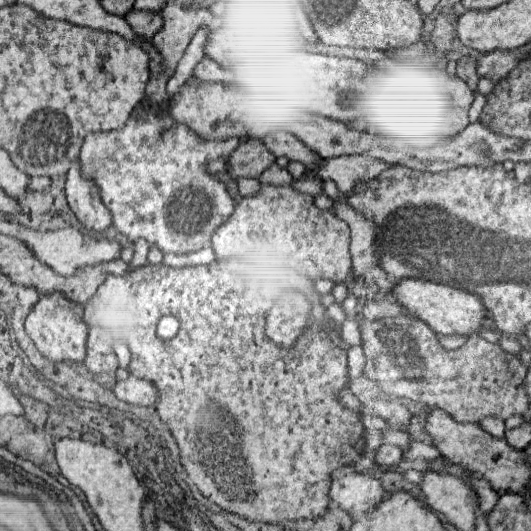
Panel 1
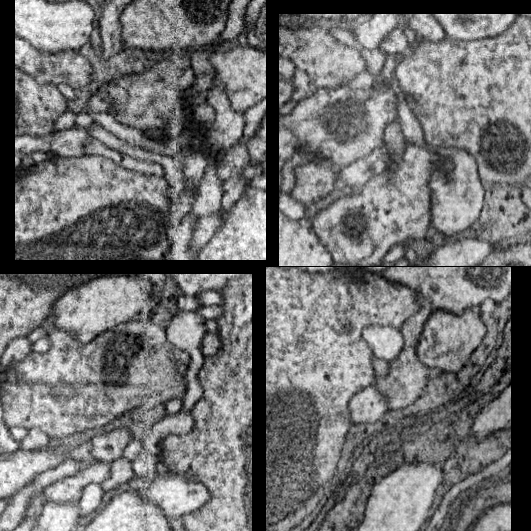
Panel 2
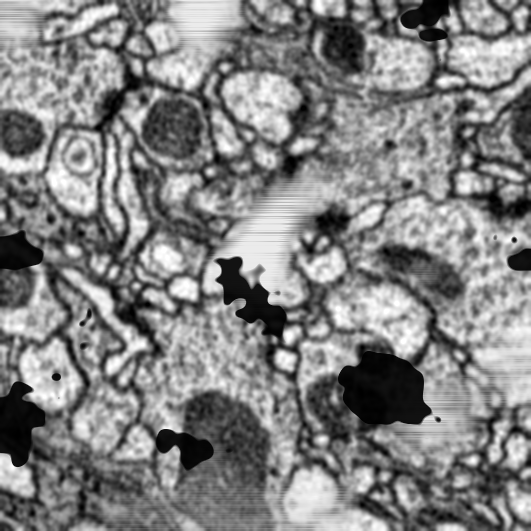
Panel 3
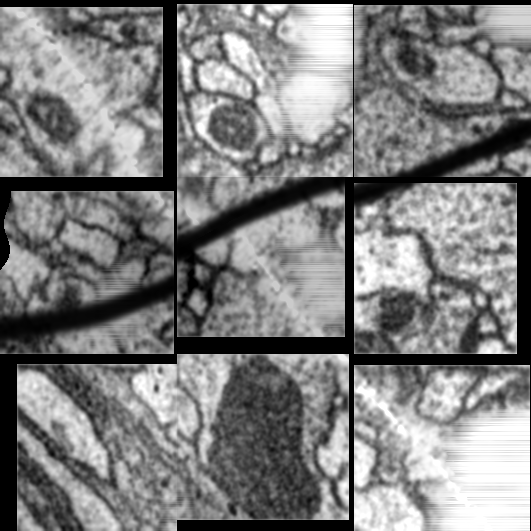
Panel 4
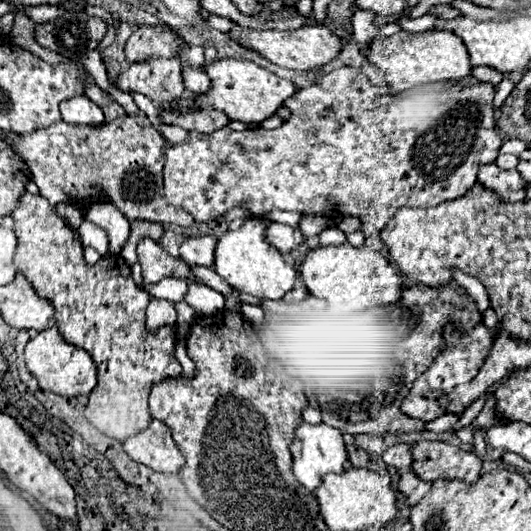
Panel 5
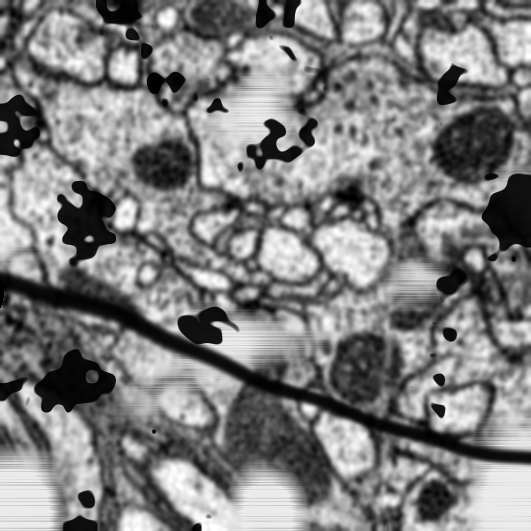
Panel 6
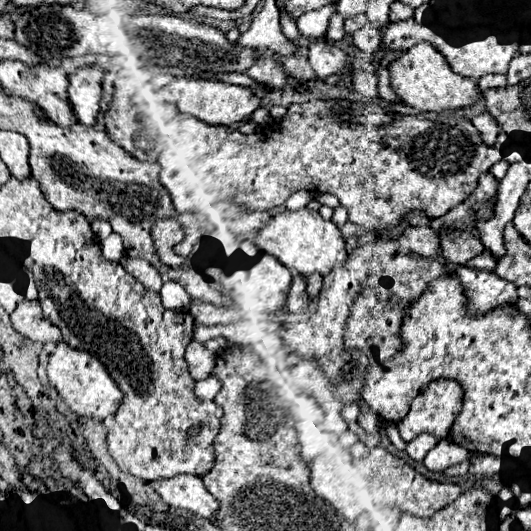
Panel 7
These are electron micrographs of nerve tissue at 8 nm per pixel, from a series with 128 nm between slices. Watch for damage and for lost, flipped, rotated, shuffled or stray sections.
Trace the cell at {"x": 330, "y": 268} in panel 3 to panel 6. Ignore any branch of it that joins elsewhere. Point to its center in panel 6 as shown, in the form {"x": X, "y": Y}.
{"x": 297, "y": 219}

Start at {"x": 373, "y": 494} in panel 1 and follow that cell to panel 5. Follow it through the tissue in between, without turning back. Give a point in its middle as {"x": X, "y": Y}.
{"x": 320, "y": 449}

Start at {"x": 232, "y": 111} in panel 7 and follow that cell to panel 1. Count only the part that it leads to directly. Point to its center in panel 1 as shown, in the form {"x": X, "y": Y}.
{"x": 322, "y": 84}

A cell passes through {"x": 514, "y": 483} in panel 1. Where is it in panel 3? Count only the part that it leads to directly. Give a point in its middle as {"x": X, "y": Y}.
{"x": 530, "y": 507}

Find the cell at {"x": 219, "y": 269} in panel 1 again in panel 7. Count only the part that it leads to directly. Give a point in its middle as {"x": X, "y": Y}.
{"x": 270, "y": 510}

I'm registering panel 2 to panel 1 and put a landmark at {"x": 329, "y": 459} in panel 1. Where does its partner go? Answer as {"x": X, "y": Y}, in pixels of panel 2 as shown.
{"x": 187, "y": 467}

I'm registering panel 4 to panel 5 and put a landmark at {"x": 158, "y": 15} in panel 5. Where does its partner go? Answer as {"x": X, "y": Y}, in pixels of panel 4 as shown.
{"x": 222, "y": 20}

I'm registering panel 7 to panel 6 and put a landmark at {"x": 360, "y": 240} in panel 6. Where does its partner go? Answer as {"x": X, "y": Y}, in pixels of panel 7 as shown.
{"x": 332, "y": 239}

